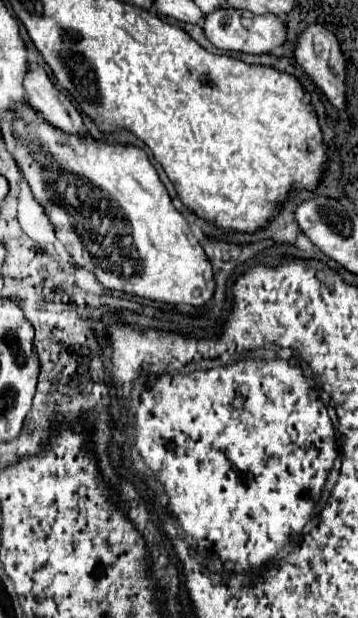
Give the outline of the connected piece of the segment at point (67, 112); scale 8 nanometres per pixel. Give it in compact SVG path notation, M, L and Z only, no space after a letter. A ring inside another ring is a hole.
M29 65L25 89L31 107L35 107L45 117L45 121L49 121L49 125L69 135L89 135L71 99L49 81L47 73L41 67Z

